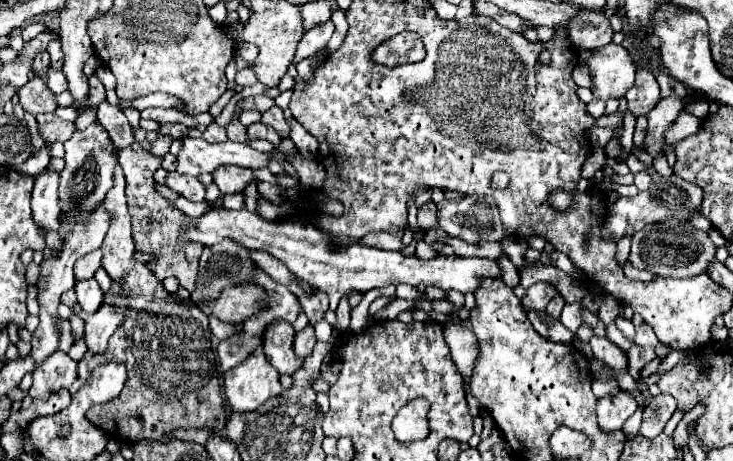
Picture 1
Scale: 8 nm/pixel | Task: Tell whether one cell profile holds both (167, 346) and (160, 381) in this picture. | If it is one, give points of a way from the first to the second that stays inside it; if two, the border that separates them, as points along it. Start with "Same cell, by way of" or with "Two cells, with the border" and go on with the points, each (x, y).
Same cell, by way of (157, 369)

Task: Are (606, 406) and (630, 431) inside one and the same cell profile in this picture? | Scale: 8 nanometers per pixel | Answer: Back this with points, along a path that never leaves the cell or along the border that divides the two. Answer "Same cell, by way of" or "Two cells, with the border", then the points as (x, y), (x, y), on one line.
Two cells, with the border (622, 431), (625, 422), (631, 416), (633, 416), (633, 414), (638, 409), (638, 406)

